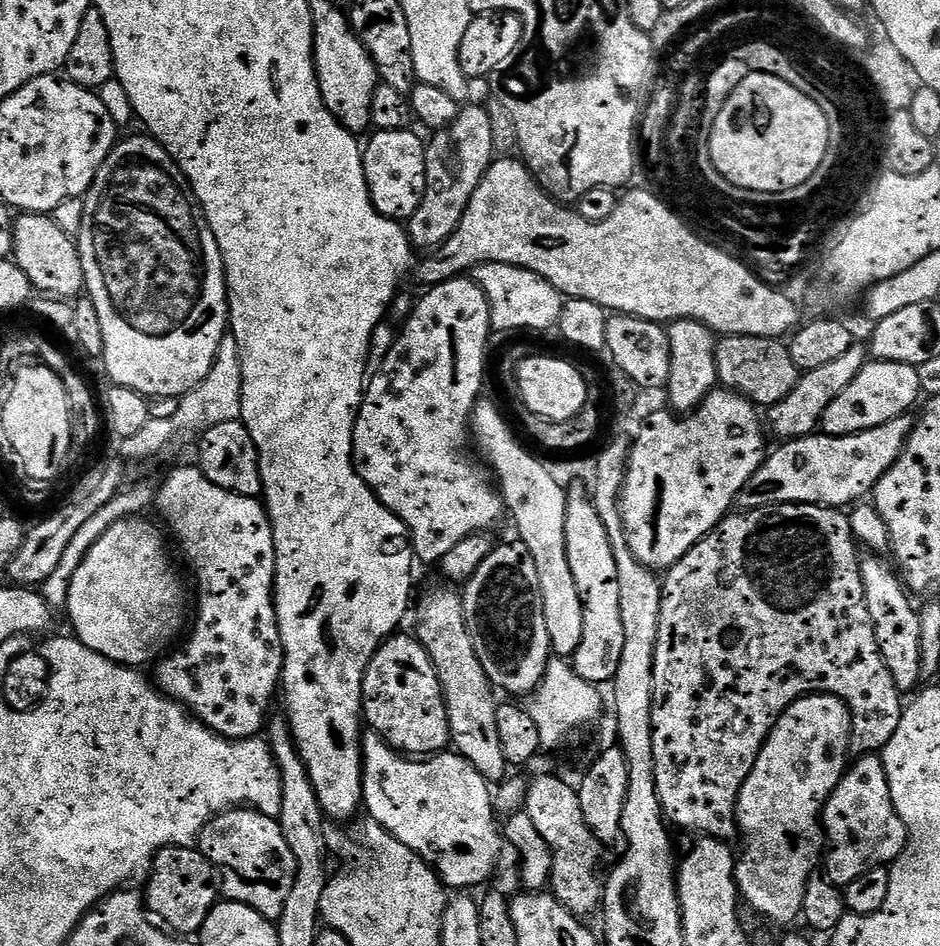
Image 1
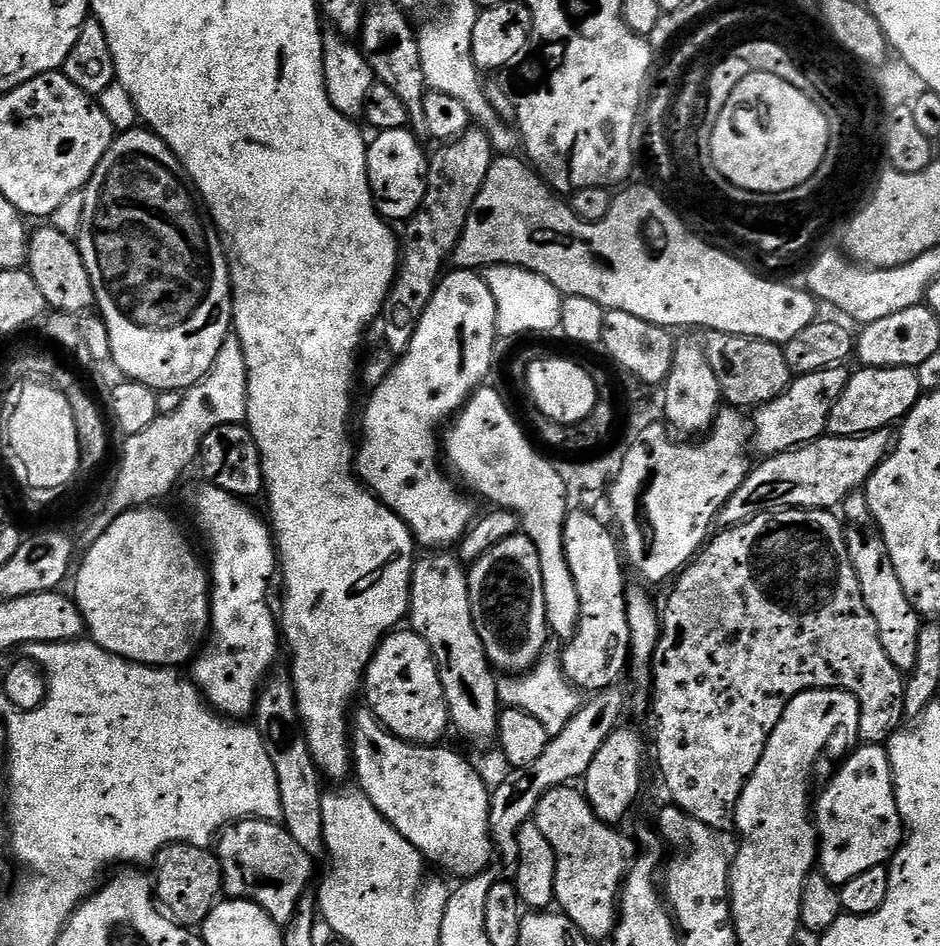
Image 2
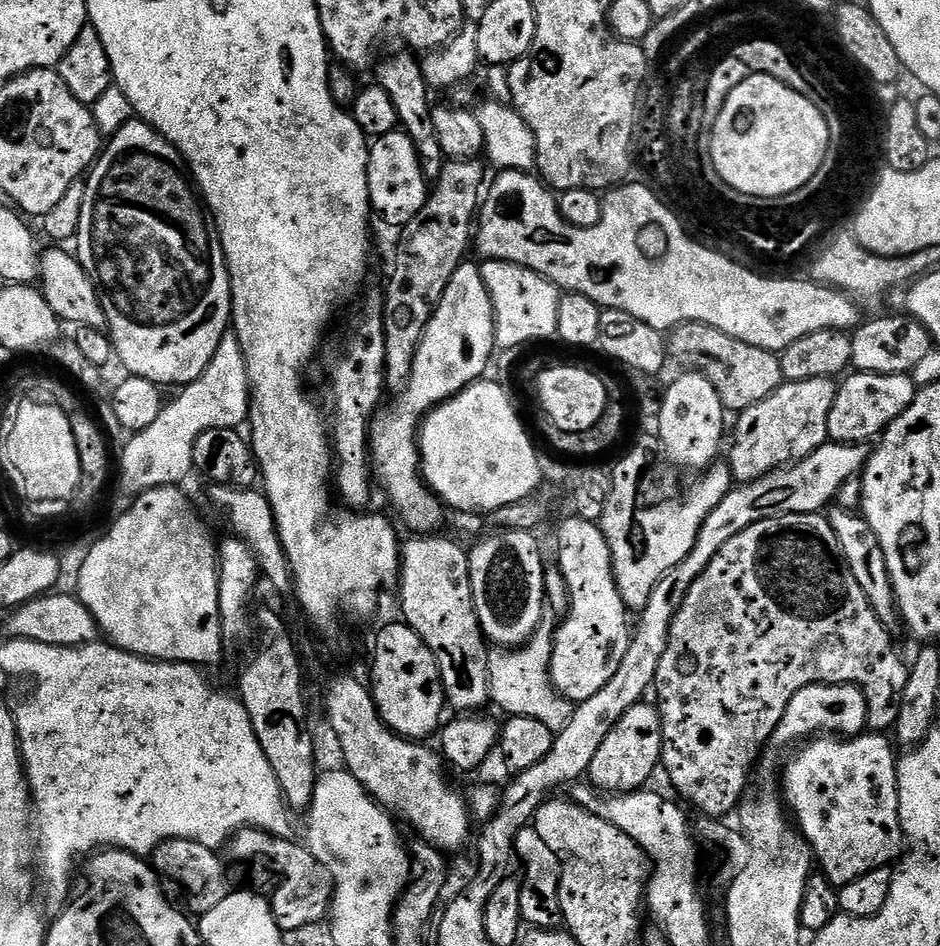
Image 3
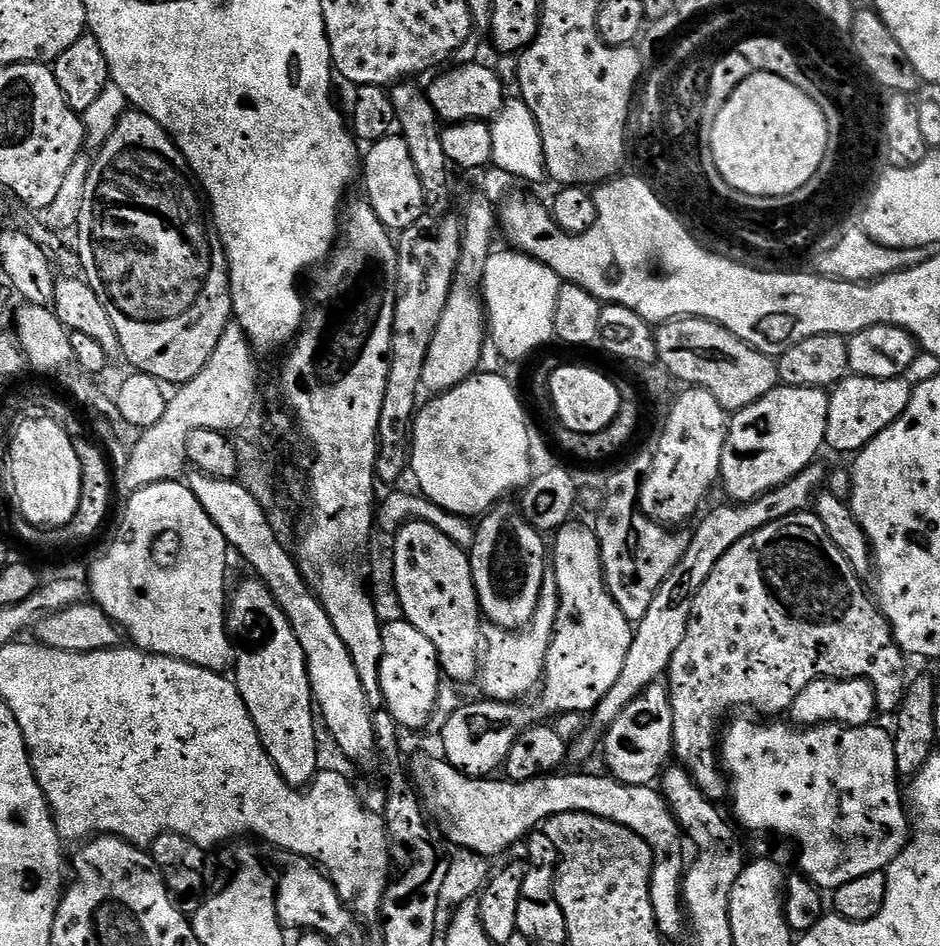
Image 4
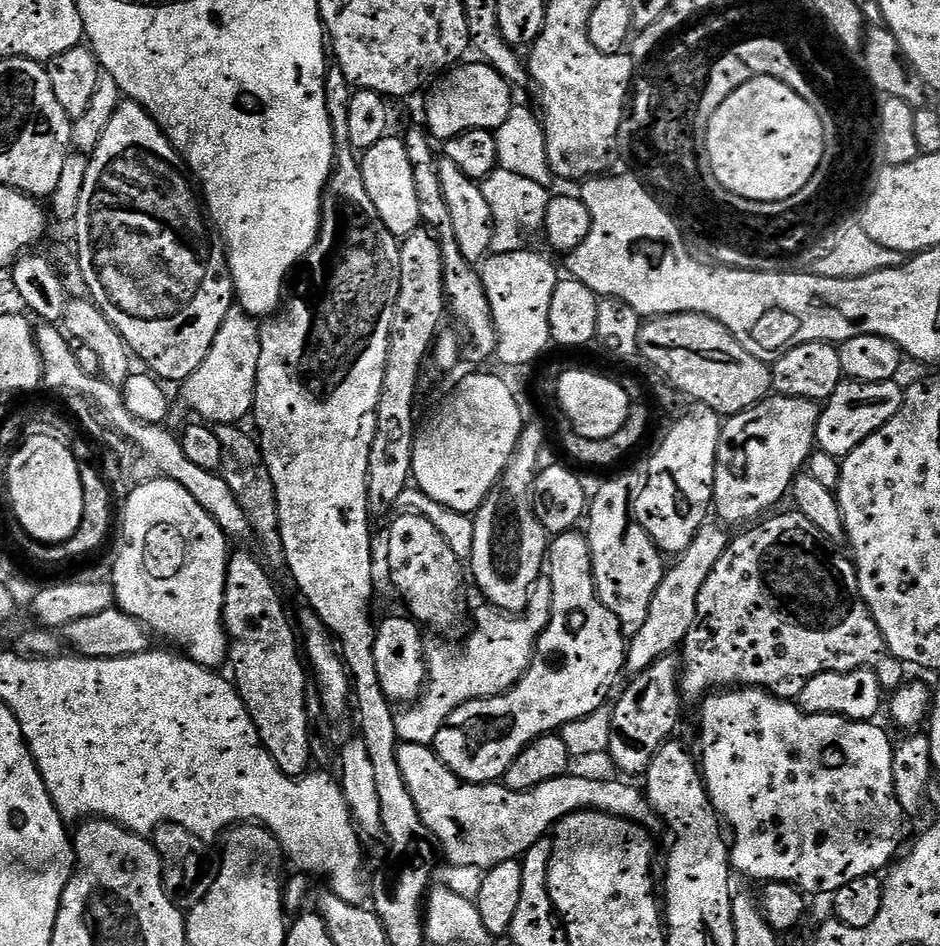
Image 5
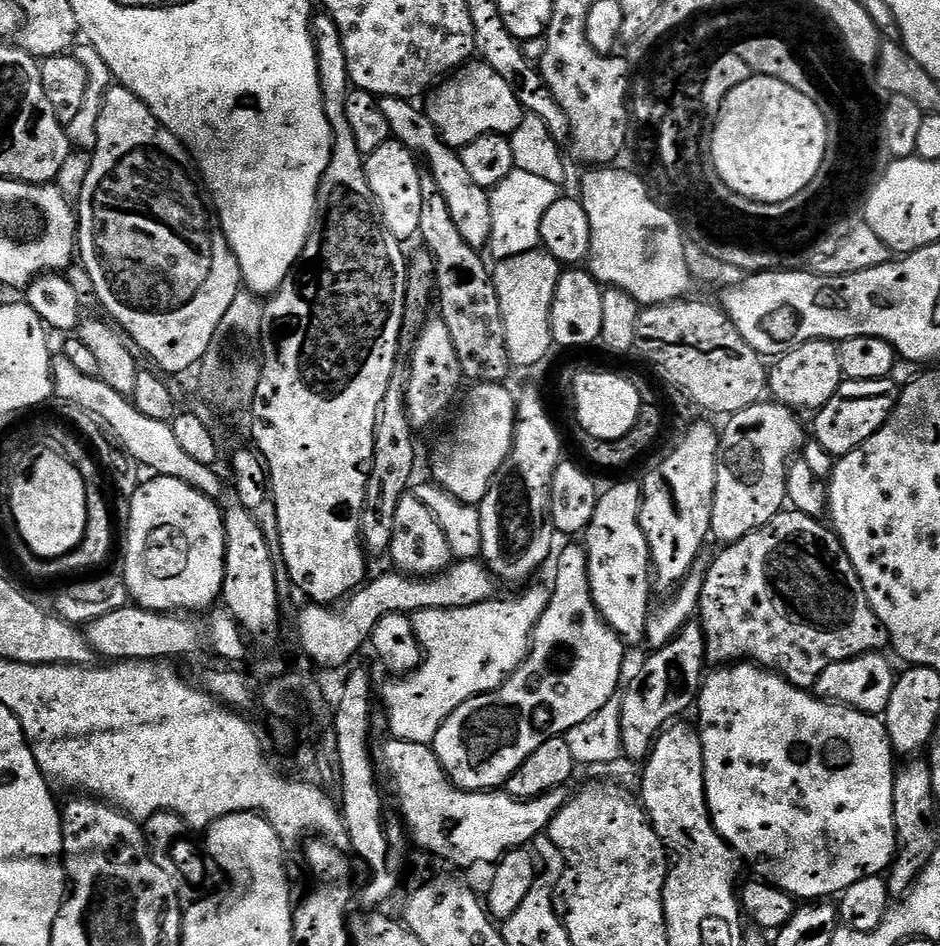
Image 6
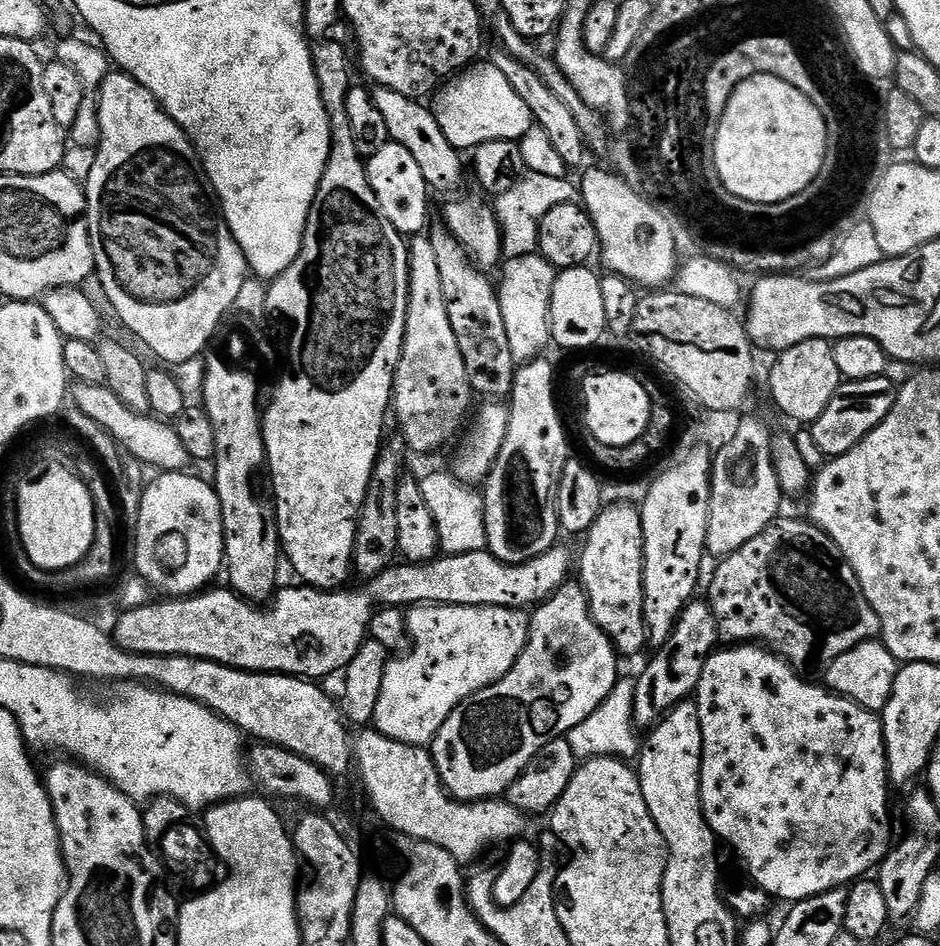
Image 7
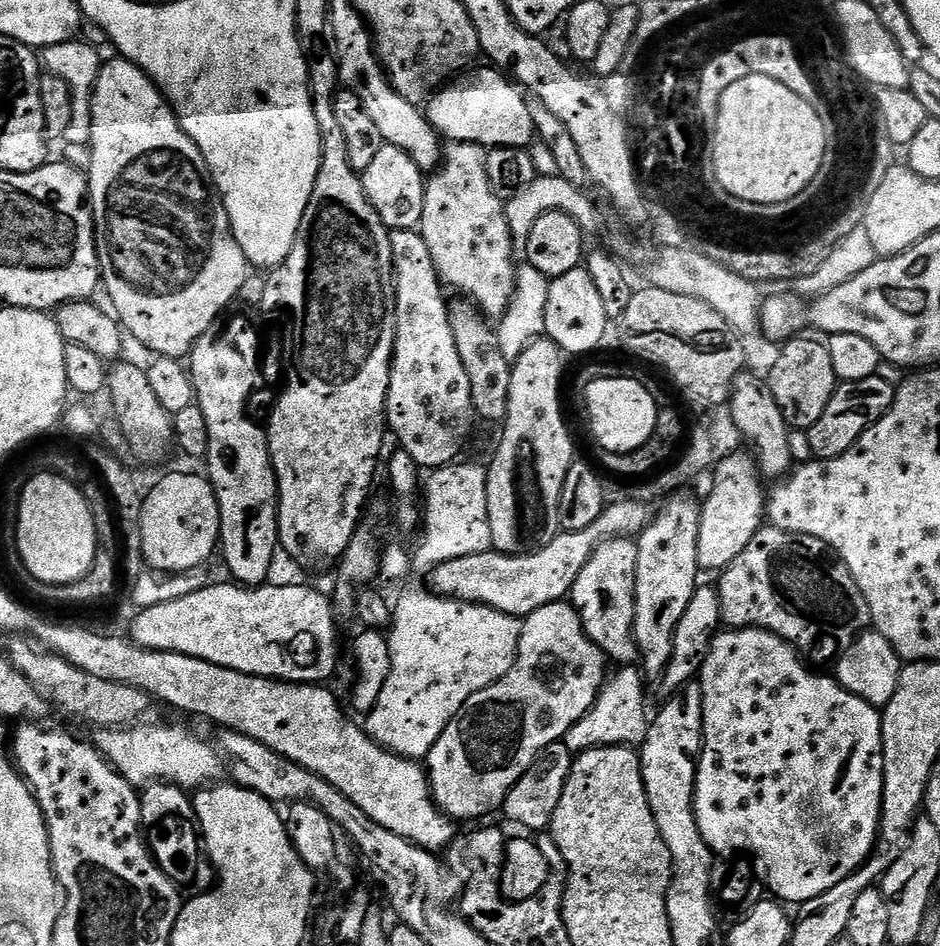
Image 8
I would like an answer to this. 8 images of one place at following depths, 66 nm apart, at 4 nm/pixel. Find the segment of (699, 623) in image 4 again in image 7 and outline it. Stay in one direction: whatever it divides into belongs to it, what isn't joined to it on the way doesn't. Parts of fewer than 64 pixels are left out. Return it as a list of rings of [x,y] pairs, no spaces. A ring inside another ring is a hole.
[[[777,519],[769,528],[762,530],[758,538],[750,538],[742,550],[723,557],[712,576],[706,599],[714,610],[718,630],[725,641],[733,645],[755,642],[769,652],[787,660],[793,668],[805,670],[815,658],[820,666],[826,666],[834,658],[854,650],[867,640],[880,636],[880,619],[870,606],[850,562],[842,550],[821,528],[807,519]]]

